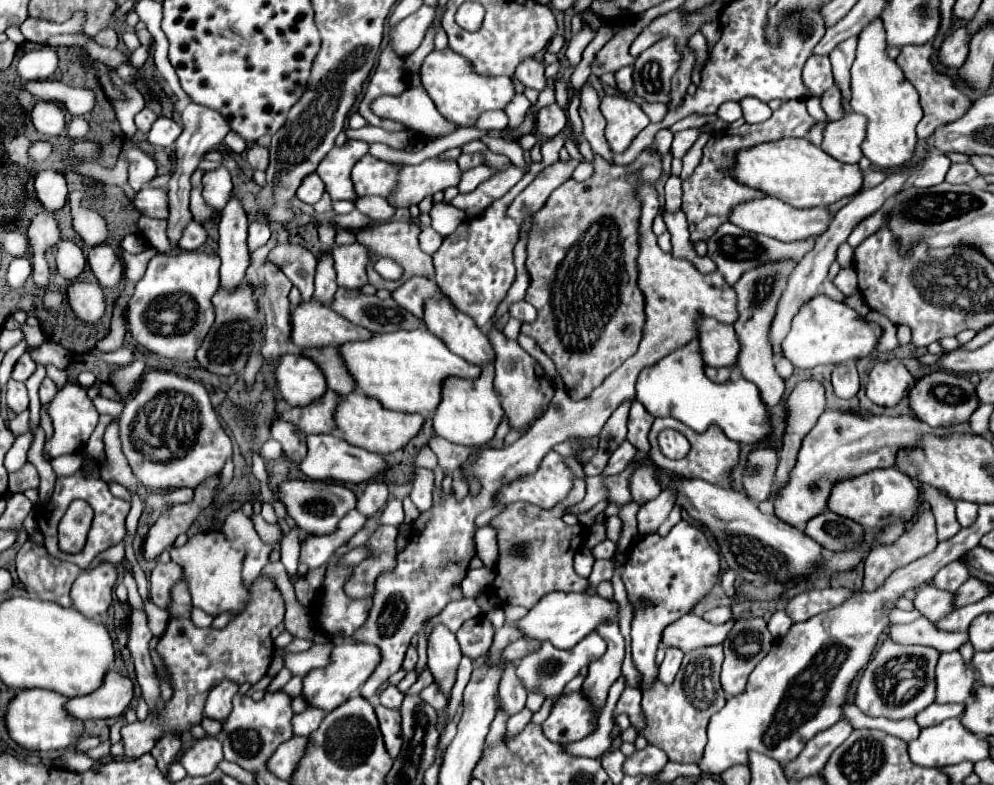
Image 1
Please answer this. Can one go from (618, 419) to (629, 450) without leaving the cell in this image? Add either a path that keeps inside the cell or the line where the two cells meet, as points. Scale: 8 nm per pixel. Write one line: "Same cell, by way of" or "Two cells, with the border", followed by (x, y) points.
Two cells, with the border (602, 474), (607, 468), (607, 463), (613, 451), (627, 438)

